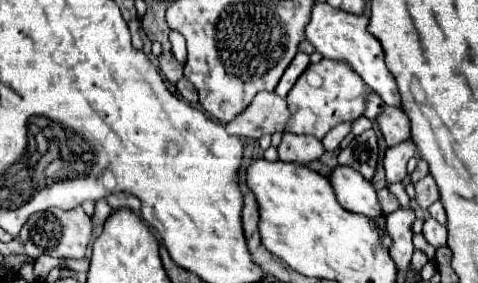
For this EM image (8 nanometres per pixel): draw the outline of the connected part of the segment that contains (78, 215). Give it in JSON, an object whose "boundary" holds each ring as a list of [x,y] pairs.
{"boundary":[[[77,207],[77,209],[49,209],[39,211],[37,215],[29,217],[29,223],[19,233],[19,239],[23,243],[23,253],[29,257],[39,255],[51,255],[51,257],[63,257],[63,259],[81,259],[87,251],[89,239],[91,239],[91,219],[89,215]]]}

